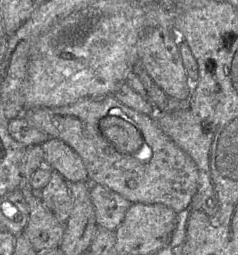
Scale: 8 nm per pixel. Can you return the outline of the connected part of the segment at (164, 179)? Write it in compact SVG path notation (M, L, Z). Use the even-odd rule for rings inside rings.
M114 95L84 98L63 107L35 108L22 116L35 128L69 145L82 158L90 183L106 186L131 203L163 204L178 213L197 192L198 169L193 159L163 132L153 115L124 105ZM106 116L117 116L135 124L153 153L150 160L140 161L135 155L117 151L100 129L100 121Z

